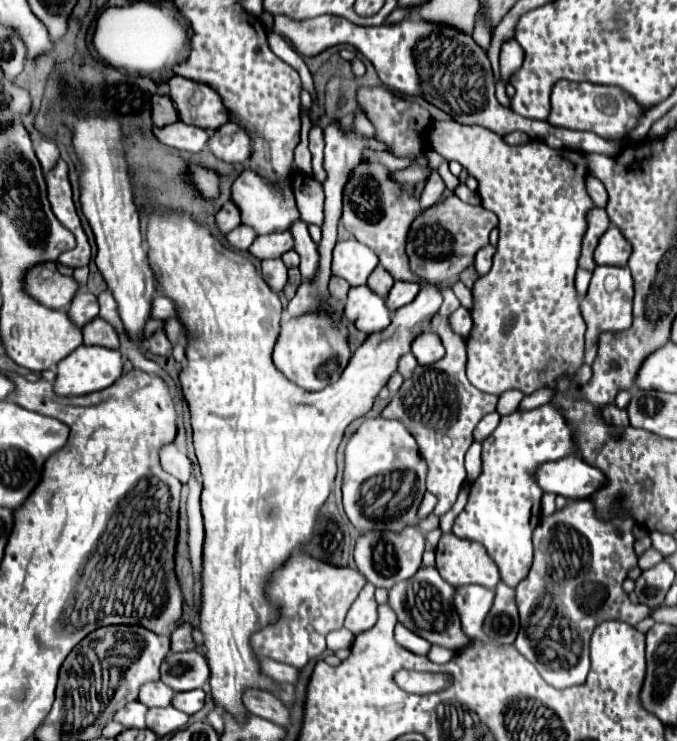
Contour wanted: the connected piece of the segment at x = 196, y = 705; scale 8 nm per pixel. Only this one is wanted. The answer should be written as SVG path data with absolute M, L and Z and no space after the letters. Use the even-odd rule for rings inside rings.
M193 689L191 693L177 693L175 701L171 705L175 709L187 713L187 715L193 715L203 707L203 701L205 701L205 691L203 689Z

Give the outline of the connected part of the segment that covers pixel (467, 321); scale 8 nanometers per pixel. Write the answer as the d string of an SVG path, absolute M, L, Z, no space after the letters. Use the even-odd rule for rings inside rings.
M461 307L459 311L455 311L451 315L451 327L455 327L455 331L459 331L463 337L469 337L472 325L471 315L469 315L469 311L465 307Z

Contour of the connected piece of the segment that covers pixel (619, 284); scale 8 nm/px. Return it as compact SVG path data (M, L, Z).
M603 265L593 271L589 291L581 301L581 315L587 323L585 355L583 361L591 363L597 353L597 335L603 331L623 331L631 325L631 301L633 301L633 277L627 267Z

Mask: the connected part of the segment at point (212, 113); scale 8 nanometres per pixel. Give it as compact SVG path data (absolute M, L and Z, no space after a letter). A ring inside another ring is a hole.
M175 75L169 81L171 99L179 109L179 119L187 125L197 125L201 129L219 129L229 123L227 107L215 89L195 83L191 79Z

